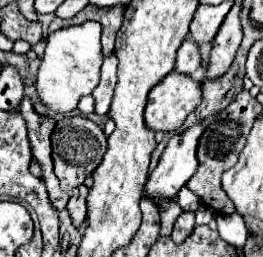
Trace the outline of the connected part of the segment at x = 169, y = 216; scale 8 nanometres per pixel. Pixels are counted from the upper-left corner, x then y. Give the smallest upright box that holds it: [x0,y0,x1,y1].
[158,200,182,236]

